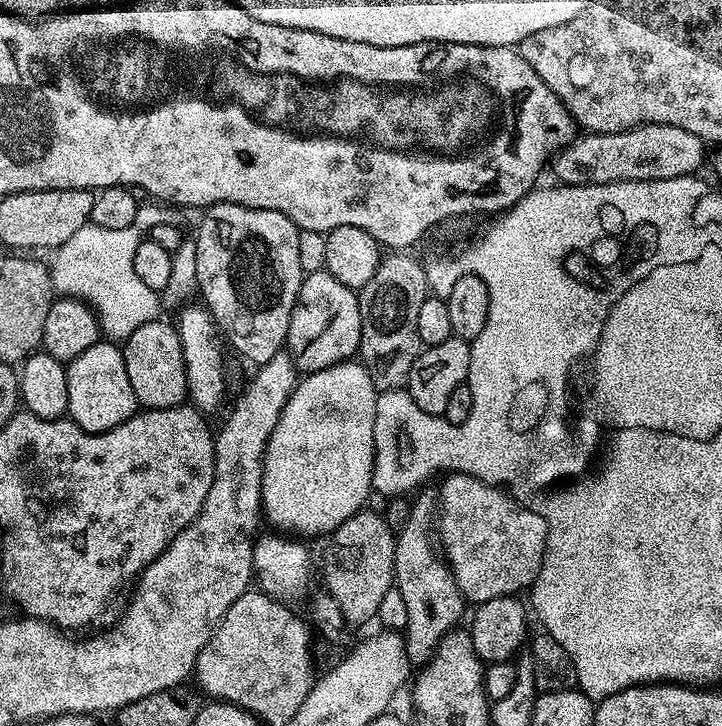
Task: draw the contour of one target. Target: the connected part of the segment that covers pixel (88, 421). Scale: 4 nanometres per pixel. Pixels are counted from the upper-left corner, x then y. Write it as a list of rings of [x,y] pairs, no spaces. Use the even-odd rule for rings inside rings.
[[[97,346],[82,350],[78,358],[67,361],[68,410],[67,415],[84,432],[105,432],[126,422],[138,411],[136,395],[130,386],[130,377],[124,373],[124,353],[119,347]]]

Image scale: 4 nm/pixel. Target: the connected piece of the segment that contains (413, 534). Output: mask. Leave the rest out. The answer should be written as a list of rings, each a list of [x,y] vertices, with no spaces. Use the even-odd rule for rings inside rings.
[[[421,491],[412,504],[412,513],[406,526],[396,536],[396,570],[394,586],[402,590],[406,602],[408,627],[406,629],[406,654],[413,665],[423,665],[432,657],[432,652],[442,638],[457,627],[464,616],[466,601],[452,576],[443,555],[434,539],[434,525],[438,520],[438,500],[435,495]]]

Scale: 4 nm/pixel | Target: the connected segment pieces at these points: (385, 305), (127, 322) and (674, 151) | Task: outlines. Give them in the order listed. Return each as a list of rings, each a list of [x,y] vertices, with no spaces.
[[[396,250],[391,254],[385,255],[381,259],[378,270],[374,270],[374,278],[370,278],[370,282],[366,282],[366,286],[359,289],[358,295],[360,298],[360,347],[358,349],[358,359],[368,372],[370,378],[374,382],[374,386],[378,390],[400,390],[408,383],[408,375],[410,374],[410,366],[414,366],[414,362],[422,351],[422,345],[418,338],[418,310],[422,306],[422,302],[426,302],[426,298],[430,294],[428,287],[428,273],[423,263],[419,264],[414,257],[408,256],[412,254],[405,254],[403,251]]]
[[[91,222],[82,226],[72,237],[66,238],[61,248],[55,249],[53,260],[50,260],[52,287],[61,297],[83,300],[95,313],[96,323],[100,325],[101,333],[108,336],[109,341],[123,342],[138,326],[146,326],[146,322],[157,319],[161,315],[161,297],[134,271],[134,250],[138,250],[142,233],[139,227],[133,226],[126,230],[106,230]]]
[[[643,124],[637,128],[627,128],[624,132],[597,132],[580,134],[571,142],[563,145],[554,157],[556,176],[561,185],[569,184],[613,184],[619,180],[665,180],[679,176],[691,176],[699,173],[700,163],[705,163],[705,141],[699,140],[690,130],[682,130],[682,126],[666,126],[665,124]]]

